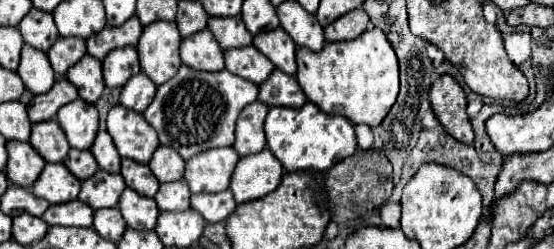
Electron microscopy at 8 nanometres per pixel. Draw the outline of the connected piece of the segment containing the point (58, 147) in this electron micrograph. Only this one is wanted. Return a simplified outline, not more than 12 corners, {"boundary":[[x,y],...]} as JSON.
{"boundary":[[57,120],[33,124],[29,142],[47,162],[71,148]]}

